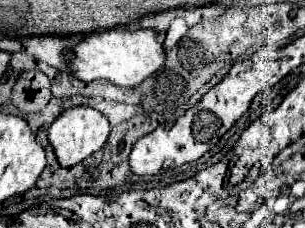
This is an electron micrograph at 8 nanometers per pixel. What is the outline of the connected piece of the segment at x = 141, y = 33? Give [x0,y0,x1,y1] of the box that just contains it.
[73,29,165,87]

